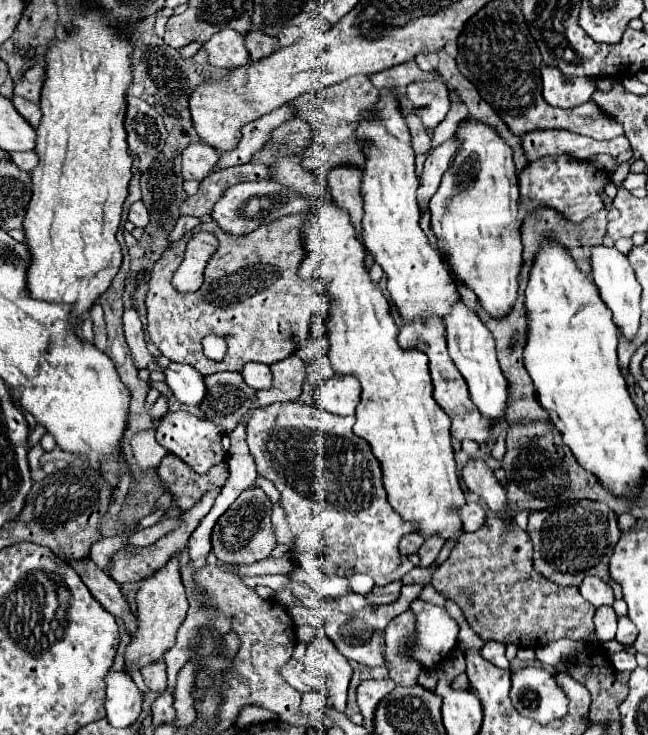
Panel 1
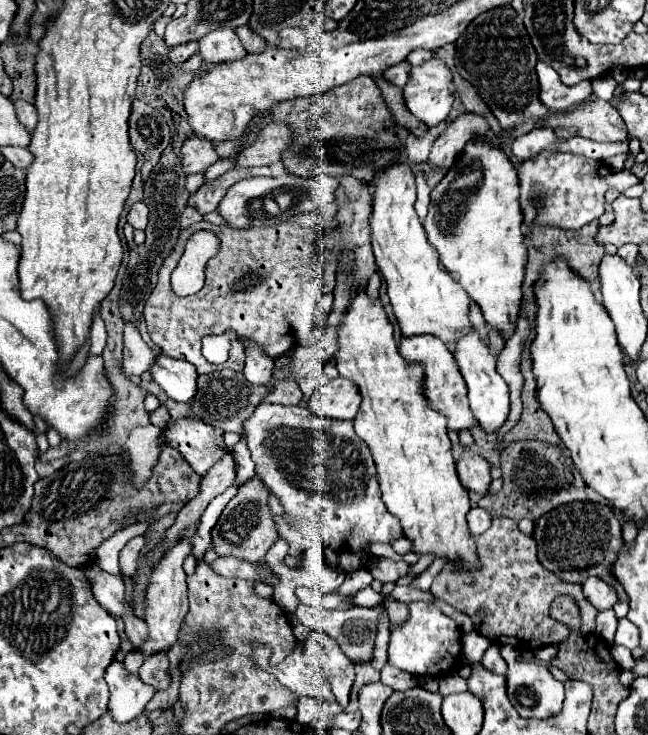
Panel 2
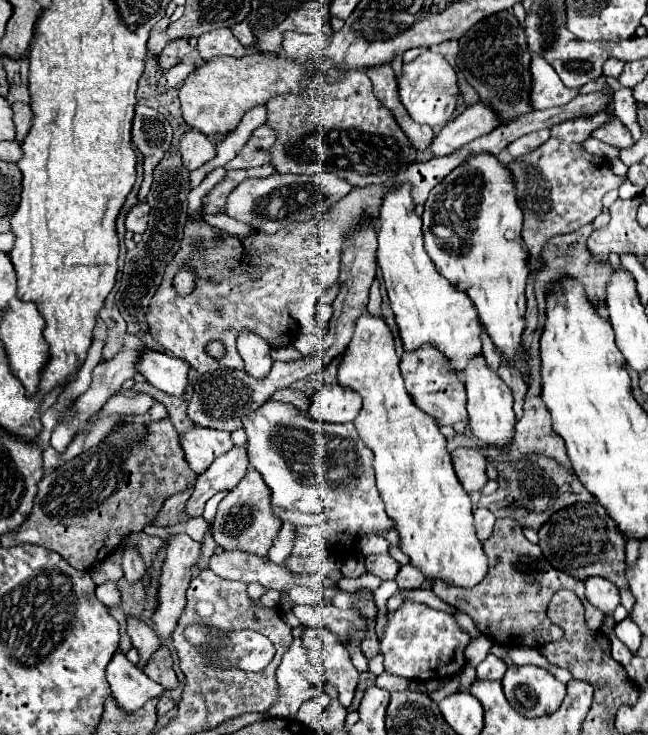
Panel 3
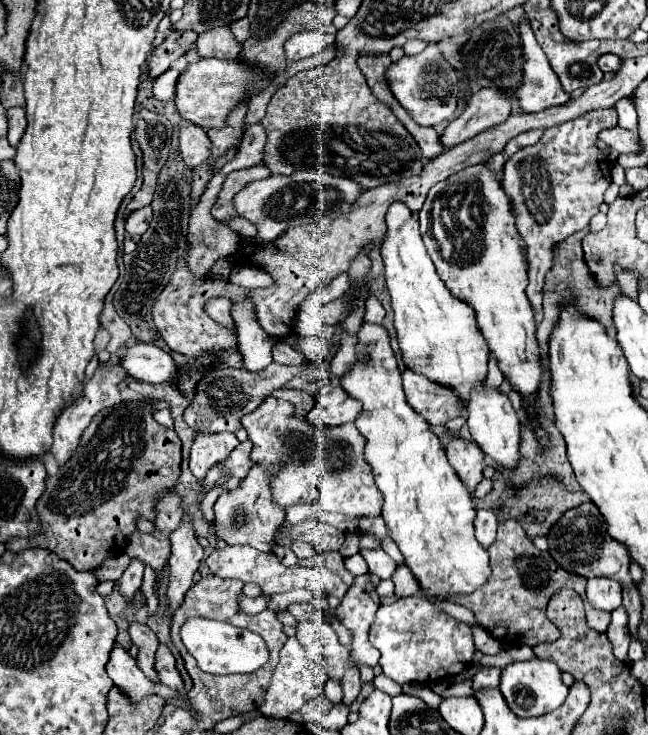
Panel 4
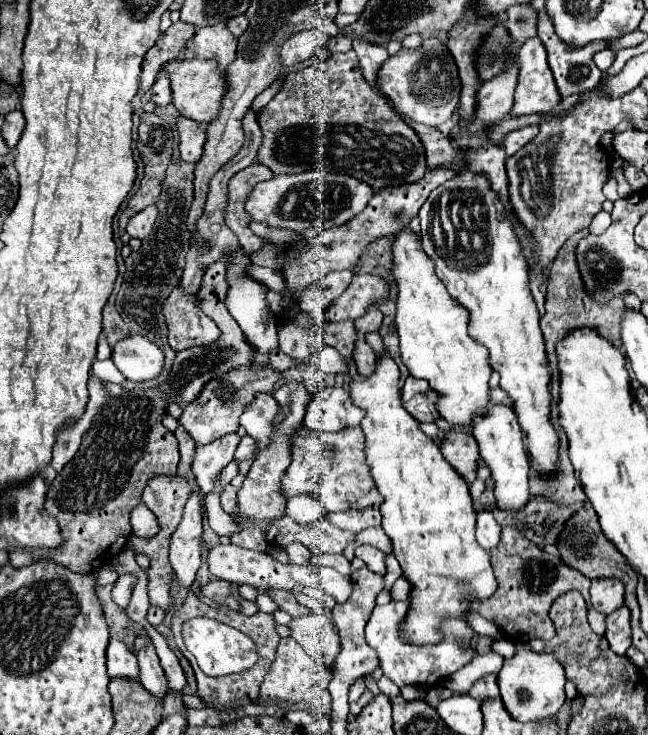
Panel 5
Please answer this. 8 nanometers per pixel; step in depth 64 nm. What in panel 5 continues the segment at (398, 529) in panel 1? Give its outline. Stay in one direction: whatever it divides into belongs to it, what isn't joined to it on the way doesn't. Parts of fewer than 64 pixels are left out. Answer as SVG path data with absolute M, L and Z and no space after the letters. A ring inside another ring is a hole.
M256 394L254 404L240 416L240 426L246 428L248 436L256 440L256 454L268 448L274 436L274 422L280 414L280 404L272 398L272 394ZM302 426L290 436L290 454L292 462L280 480L280 492L284 498L310 494L320 500L328 512L366 510L382 504L376 482L364 462L364 434L358 426L326 434Z

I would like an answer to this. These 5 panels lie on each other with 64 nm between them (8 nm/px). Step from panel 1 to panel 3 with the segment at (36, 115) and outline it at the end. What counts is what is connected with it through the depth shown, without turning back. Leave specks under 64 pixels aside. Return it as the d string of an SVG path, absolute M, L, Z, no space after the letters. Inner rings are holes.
M16 102L12 104L12 110L14 110L14 124L16 124L16 140L22 142L24 136L30 132L32 128L32 118L34 118L34 112L28 104L24 102Z

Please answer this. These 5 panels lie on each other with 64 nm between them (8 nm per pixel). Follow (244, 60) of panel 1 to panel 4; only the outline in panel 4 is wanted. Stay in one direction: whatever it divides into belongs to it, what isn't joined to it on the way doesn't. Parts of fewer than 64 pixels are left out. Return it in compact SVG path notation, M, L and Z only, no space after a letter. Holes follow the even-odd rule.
M228 26L212 28L208 32L202 32L196 40L196 52L200 58L238 58L242 52L240 42L236 42L234 34Z

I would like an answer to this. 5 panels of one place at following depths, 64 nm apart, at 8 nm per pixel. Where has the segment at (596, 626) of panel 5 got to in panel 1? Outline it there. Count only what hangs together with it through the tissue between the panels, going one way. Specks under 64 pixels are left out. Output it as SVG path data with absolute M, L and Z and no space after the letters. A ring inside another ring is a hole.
M488 516L484 522L484 528L480 528L474 534L462 532L458 538L456 548L452 550L450 558L434 572L432 586L442 594L452 598L464 612L470 628L482 638L482 640L498 640L504 644L516 644L520 648L540 648L550 642L556 642L560 638L584 638L594 630L594 606L588 604L576 586L558 586L532 568L532 540L530 536L510 524L504 524L498 516Z

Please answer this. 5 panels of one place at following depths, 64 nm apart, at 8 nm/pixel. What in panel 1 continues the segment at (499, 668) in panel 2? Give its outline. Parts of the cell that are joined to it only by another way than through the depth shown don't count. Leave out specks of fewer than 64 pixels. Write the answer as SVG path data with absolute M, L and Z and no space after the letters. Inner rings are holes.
M486 642L482 646L482 656L492 662L498 668L508 668L508 658L506 658L506 644L500 642Z

